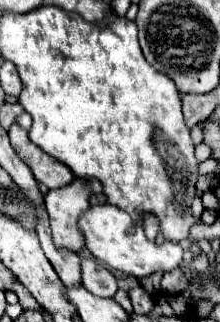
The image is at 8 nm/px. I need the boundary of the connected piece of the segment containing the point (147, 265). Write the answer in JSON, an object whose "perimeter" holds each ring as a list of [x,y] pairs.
{"perimeter":[[[95,205],[89,207],[89,211],[85,211],[79,217],[79,229],[85,237],[85,247],[91,251],[91,255],[99,261],[103,261],[107,267],[117,269],[121,273],[127,275],[135,275],[135,277],[147,277],[155,271],[171,271],[173,267],[177,267],[181,263],[181,255],[183,249],[177,243],[151,243],[147,241],[145,233],[143,233],[143,225],[131,225],[131,217],[125,215],[125,211],[119,211],[115,205]]]}

